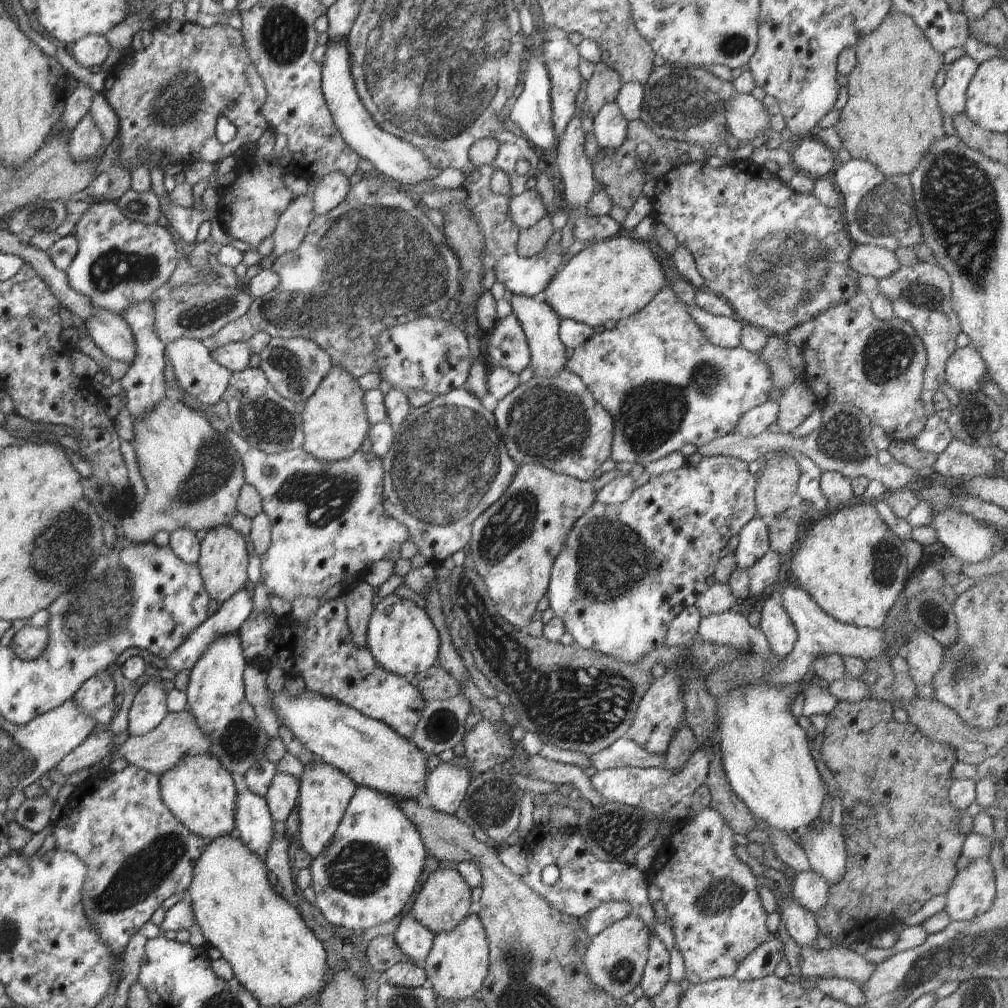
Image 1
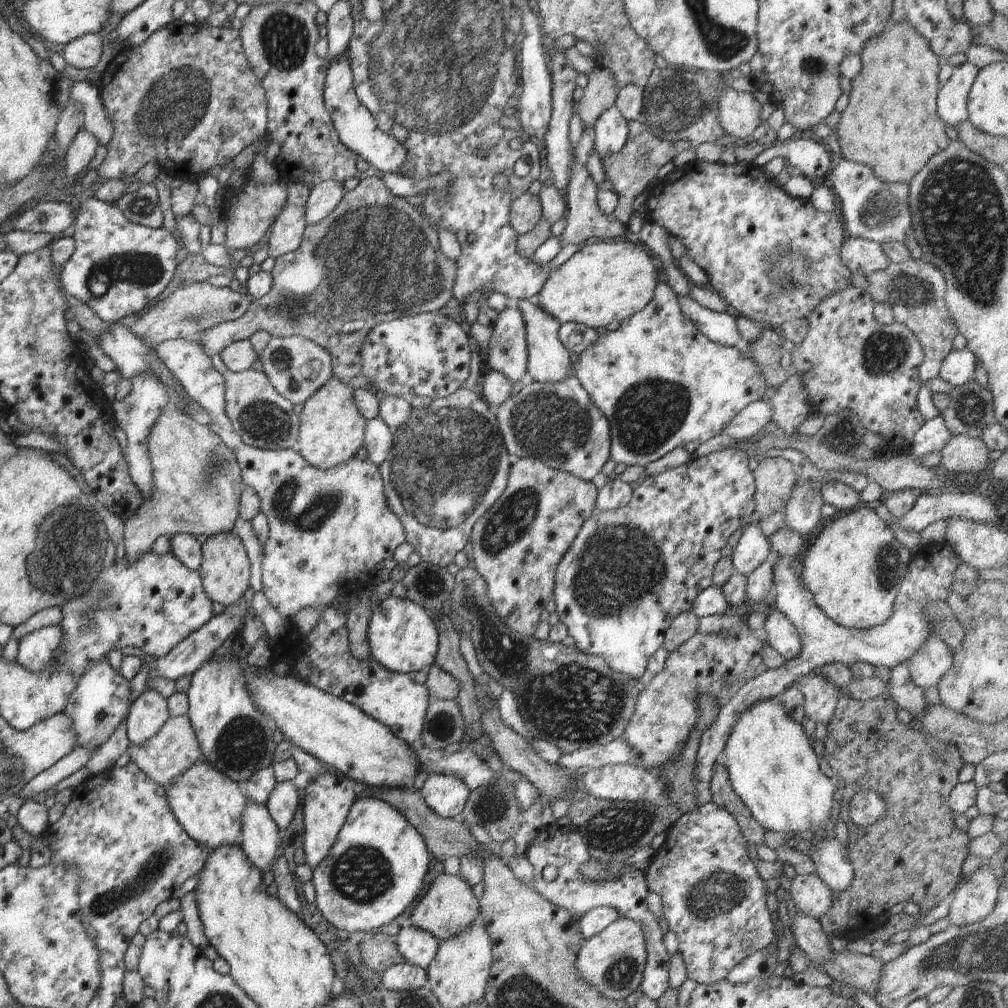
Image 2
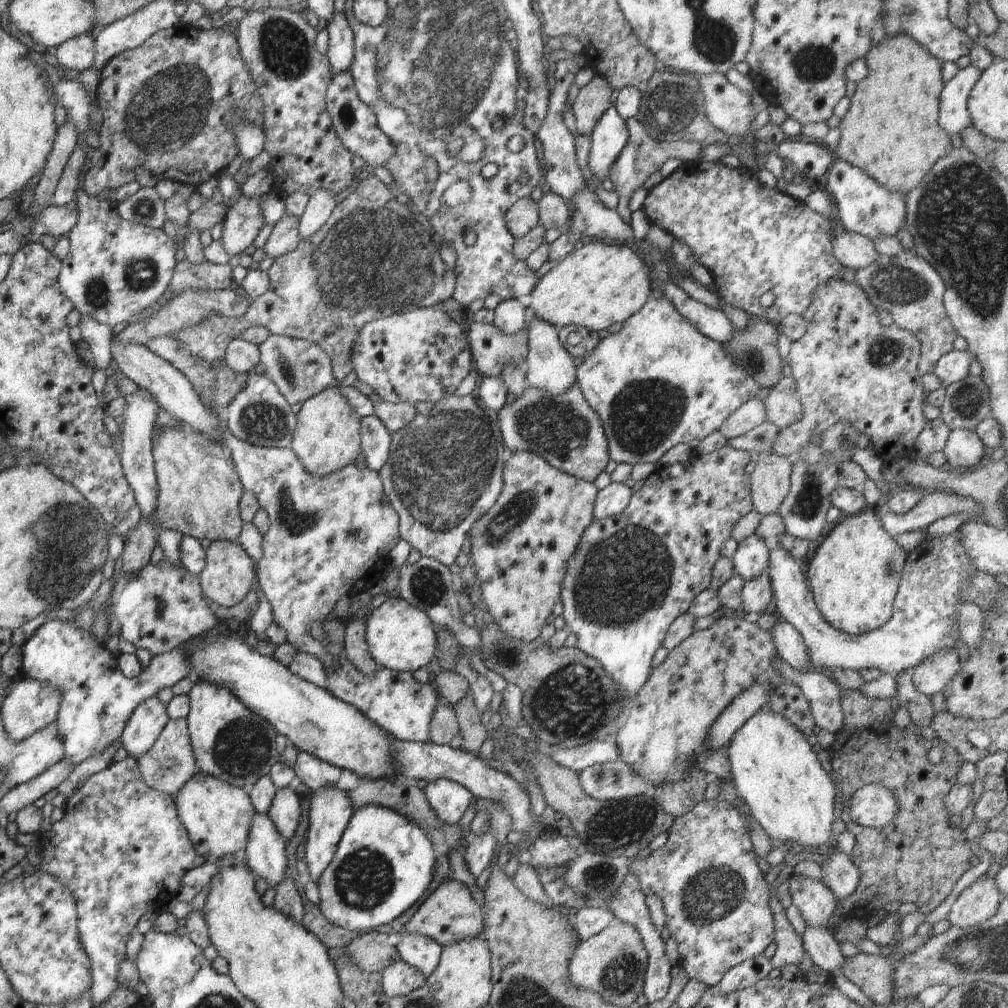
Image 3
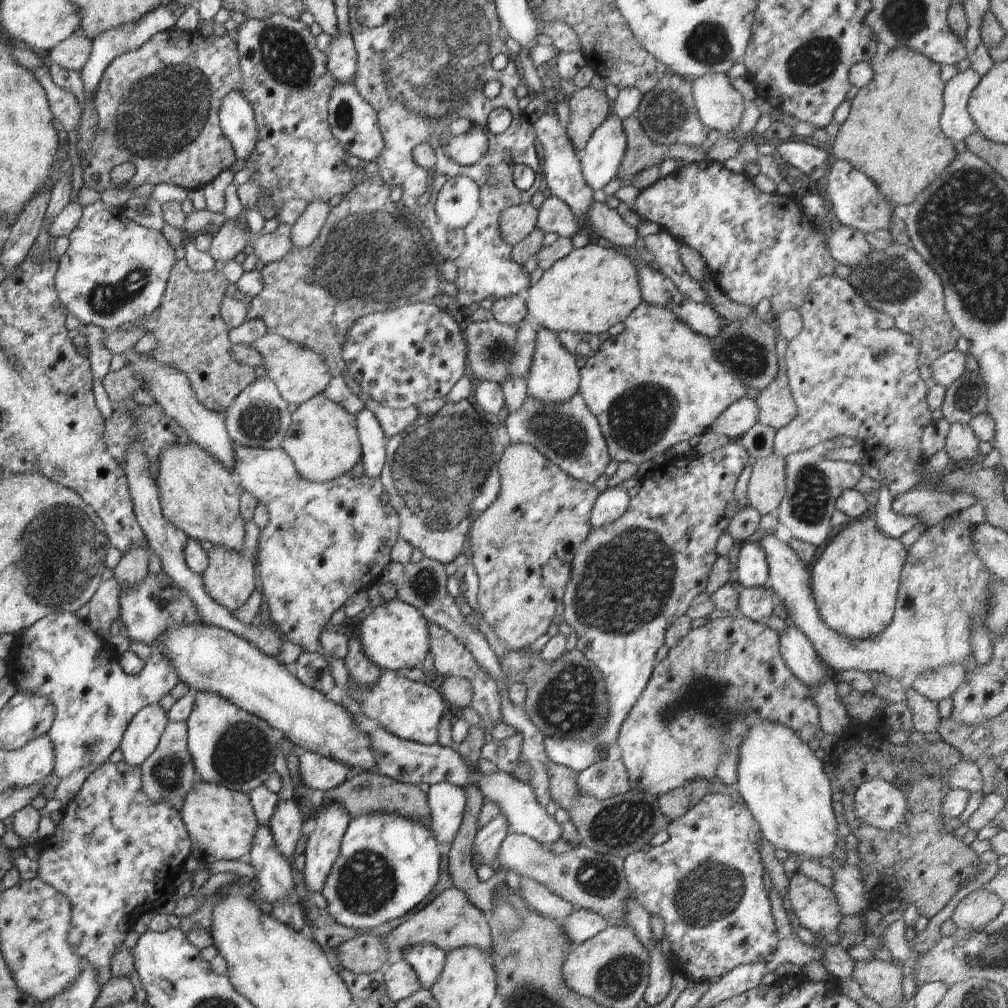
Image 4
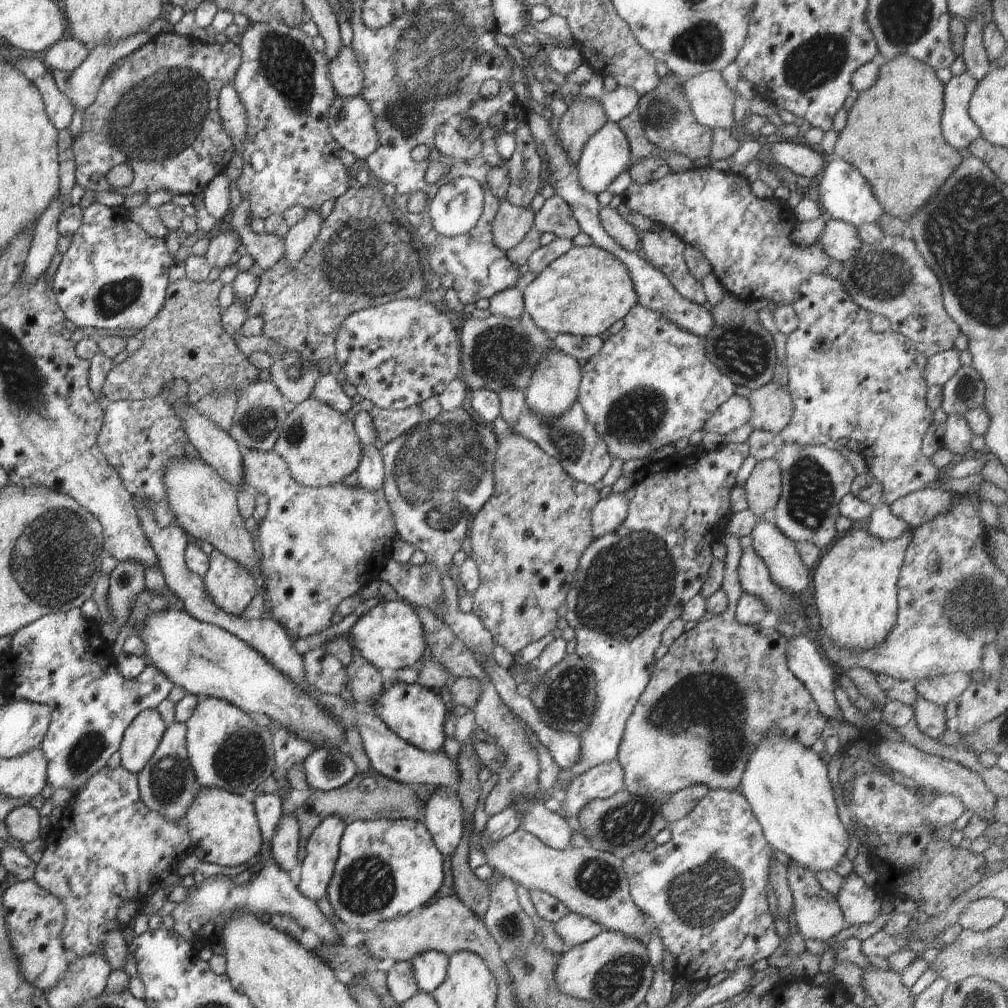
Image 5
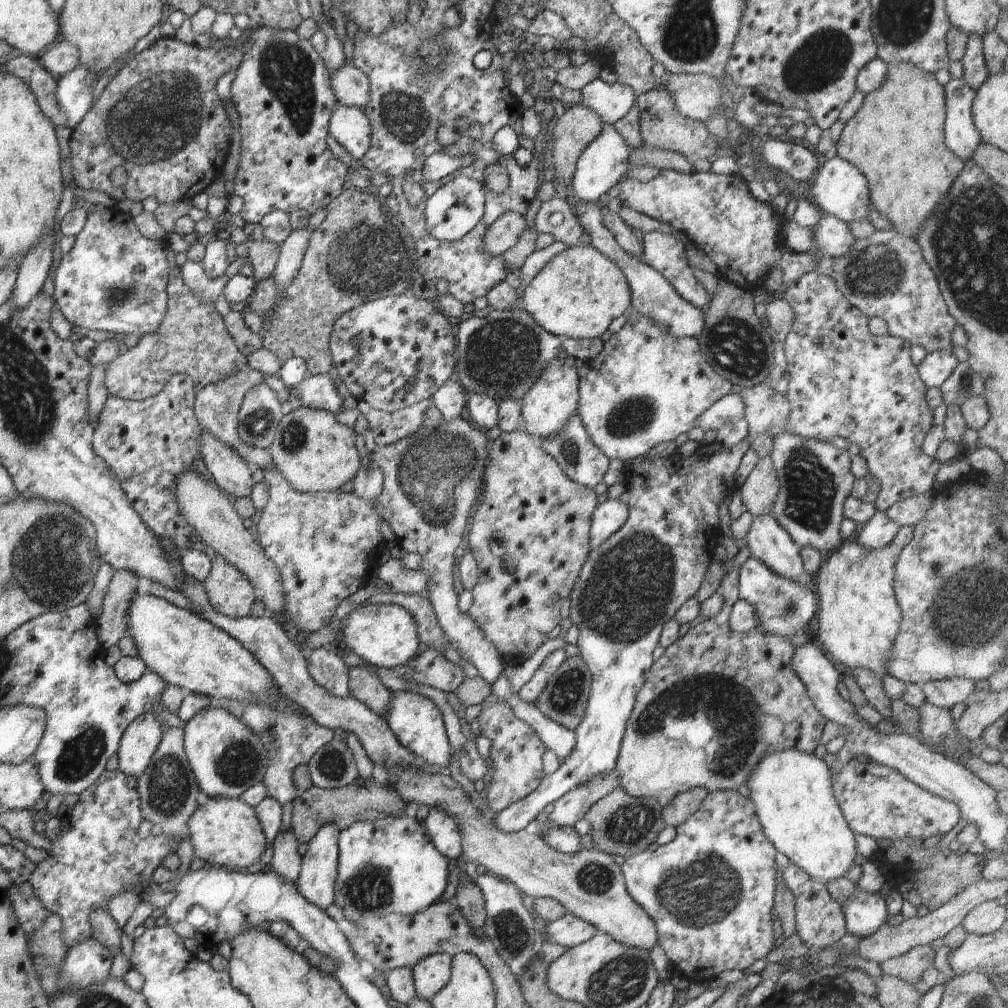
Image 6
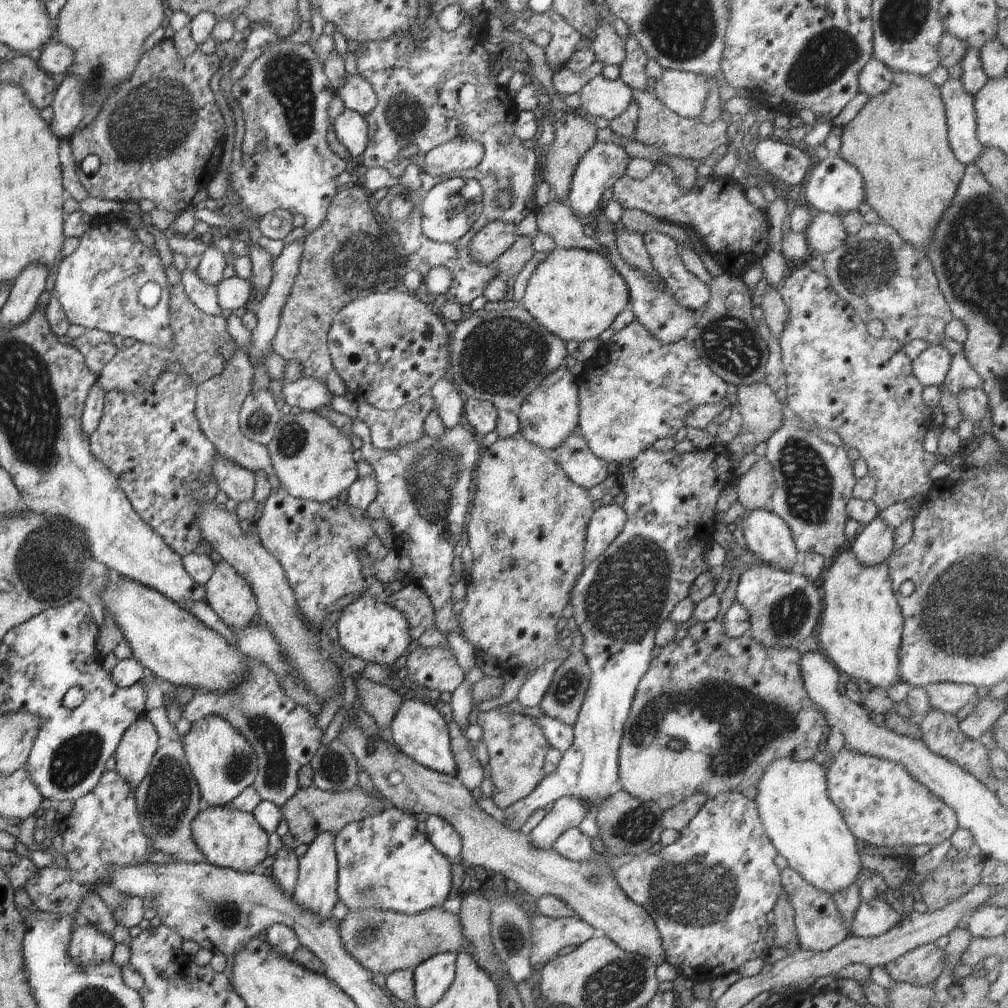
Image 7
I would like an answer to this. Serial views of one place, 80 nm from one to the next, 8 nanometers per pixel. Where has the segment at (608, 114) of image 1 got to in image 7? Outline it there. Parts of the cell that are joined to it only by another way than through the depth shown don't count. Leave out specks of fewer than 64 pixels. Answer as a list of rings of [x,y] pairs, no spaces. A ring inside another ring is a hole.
[[[596,142],[584,154],[576,165],[571,189],[566,198],[566,204],[578,218],[583,221],[591,220],[591,215],[596,212],[596,209],[602,207],[602,194],[604,194],[604,190],[614,186],[614,183],[625,175],[629,159],[628,154],[626,154],[622,146],[615,142]]]

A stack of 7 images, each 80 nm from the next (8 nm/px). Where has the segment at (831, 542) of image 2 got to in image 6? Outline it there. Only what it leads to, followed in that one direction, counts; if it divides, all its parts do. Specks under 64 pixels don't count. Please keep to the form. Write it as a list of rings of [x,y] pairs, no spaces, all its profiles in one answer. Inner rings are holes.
[[[911,526],[900,527],[895,539],[880,550],[861,547],[855,535],[847,538],[826,556],[818,569],[817,582],[810,583],[817,596],[818,635],[815,640],[849,670],[868,669],[881,680],[888,675],[887,660],[891,657],[891,646],[898,636],[902,620],[894,590],[895,562],[902,549],[912,540],[913,530]]]

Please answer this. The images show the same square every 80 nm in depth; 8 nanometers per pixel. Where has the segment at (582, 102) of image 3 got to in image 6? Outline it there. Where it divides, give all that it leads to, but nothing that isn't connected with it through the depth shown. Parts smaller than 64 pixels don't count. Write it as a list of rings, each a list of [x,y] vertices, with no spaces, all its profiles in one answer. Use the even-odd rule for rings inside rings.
[[[583,103],[566,108],[564,114],[557,119],[549,119],[551,134],[547,146],[552,151],[555,164],[550,176],[561,194],[564,195],[564,192],[569,189],[569,182],[574,176],[582,151],[600,134],[600,131],[603,129],[603,123],[601,116],[598,116],[594,109],[587,107]]]

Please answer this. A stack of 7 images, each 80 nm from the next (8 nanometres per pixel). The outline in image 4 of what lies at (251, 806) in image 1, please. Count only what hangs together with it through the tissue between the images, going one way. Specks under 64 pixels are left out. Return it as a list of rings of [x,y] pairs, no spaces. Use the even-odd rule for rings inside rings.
[[[265,824],[258,825],[246,860],[257,868],[254,877],[258,878],[260,887],[253,896],[255,899],[268,900],[270,904],[286,897],[300,901],[294,891],[291,866],[281,855],[273,832]]]

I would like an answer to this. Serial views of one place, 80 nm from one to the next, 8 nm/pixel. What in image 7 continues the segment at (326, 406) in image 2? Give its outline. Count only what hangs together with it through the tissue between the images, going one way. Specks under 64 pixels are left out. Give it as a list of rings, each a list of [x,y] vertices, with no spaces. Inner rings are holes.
[[[316,411],[283,415],[266,448],[279,485],[296,498],[326,502],[342,496],[342,492],[359,477],[356,469],[358,454],[350,437]]]

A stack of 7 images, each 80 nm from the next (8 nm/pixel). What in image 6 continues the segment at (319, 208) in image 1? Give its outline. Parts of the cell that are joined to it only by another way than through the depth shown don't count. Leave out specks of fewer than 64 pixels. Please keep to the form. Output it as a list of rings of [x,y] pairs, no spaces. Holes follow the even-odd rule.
[[[308,226],[291,229],[288,238],[281,244],[279,259],[272,276],[280,290],[284,290],[287,284],[290,284],[290,281],[295,278],[303,256],[306,254],[309,240],[311,239],[311,232]]]

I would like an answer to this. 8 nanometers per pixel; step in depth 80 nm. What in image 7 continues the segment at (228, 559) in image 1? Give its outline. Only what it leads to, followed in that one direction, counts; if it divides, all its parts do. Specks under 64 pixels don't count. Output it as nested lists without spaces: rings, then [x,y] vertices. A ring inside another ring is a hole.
[[[228,562],[215,563],[215,569],[204,585],[204,600],[227,627],[245,627],[257,613],[255,594],[239,572]]]

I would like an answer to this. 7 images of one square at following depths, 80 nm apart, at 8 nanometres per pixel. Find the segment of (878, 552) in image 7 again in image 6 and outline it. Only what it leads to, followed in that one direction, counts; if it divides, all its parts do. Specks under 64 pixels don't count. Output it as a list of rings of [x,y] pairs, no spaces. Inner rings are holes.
[[[877,510],[868,522],[859,527],[855,534],[856,541],[861,544],[861,547],[880,550],[895,539],[900,527],[888,518],[885,511]]]

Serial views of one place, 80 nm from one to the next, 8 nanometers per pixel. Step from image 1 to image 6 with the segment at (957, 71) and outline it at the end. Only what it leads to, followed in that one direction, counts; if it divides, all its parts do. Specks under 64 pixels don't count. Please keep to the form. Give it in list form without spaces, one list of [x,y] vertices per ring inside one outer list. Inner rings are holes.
[[[962,77],[950,79],[945,90],[945,143],[964,162],[973,158],[975,148],[981,144],[981,136],[972,116],[975,91]]]

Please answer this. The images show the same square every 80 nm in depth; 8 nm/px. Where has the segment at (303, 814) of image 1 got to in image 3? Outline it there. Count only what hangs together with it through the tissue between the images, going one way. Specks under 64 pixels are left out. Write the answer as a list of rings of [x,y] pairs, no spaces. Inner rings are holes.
[[[336,785],[323,786],[320,792],[313,792],[310,799],[308,826],[303,842],[303,855],[307,862],[310,878],[317,883],[328,863],[333,859],[338,841],[344,834],[345,826],[350,822],[353,804],[346,791],[338,789]]]

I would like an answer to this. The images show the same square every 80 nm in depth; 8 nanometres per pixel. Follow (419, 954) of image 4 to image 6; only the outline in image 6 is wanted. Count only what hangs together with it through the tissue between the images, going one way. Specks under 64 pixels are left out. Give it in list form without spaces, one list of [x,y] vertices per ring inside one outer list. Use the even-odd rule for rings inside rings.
[[[433,954],[420,959],[412,968],[417,996],[430,1000],[451,977],[451,962],[449,954]]]

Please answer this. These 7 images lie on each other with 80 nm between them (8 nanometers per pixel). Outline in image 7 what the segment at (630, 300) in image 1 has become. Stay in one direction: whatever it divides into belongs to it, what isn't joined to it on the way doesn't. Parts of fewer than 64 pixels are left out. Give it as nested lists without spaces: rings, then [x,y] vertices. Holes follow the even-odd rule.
[[[554,249],[528,281],[522,306],[546,329],[564,342],[597,339],[629,306],[629,292],[615,266],[596,251]]]

